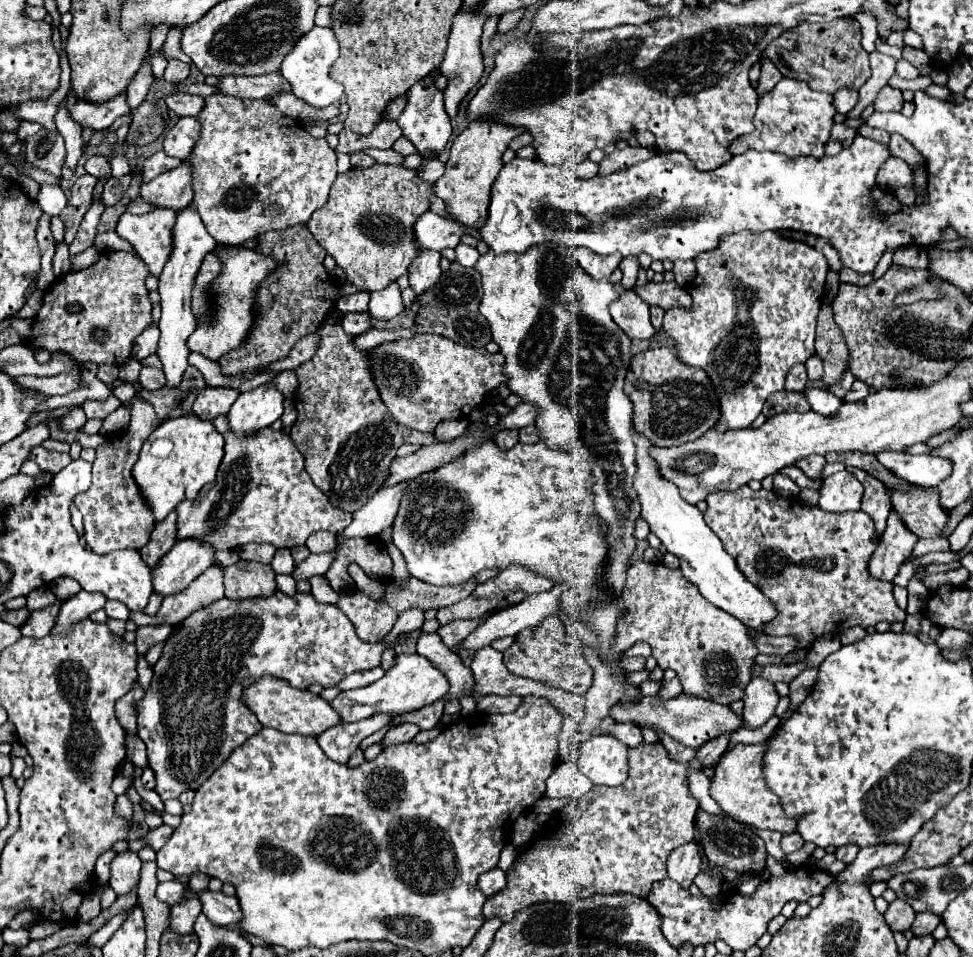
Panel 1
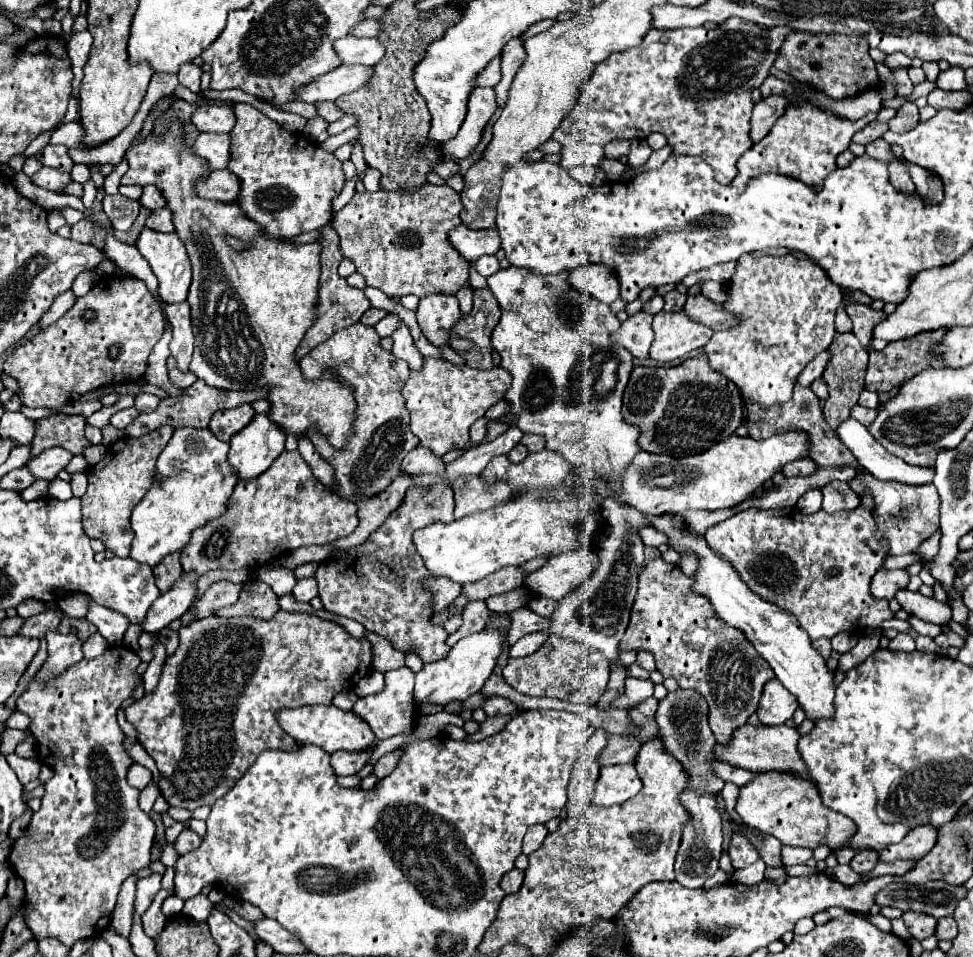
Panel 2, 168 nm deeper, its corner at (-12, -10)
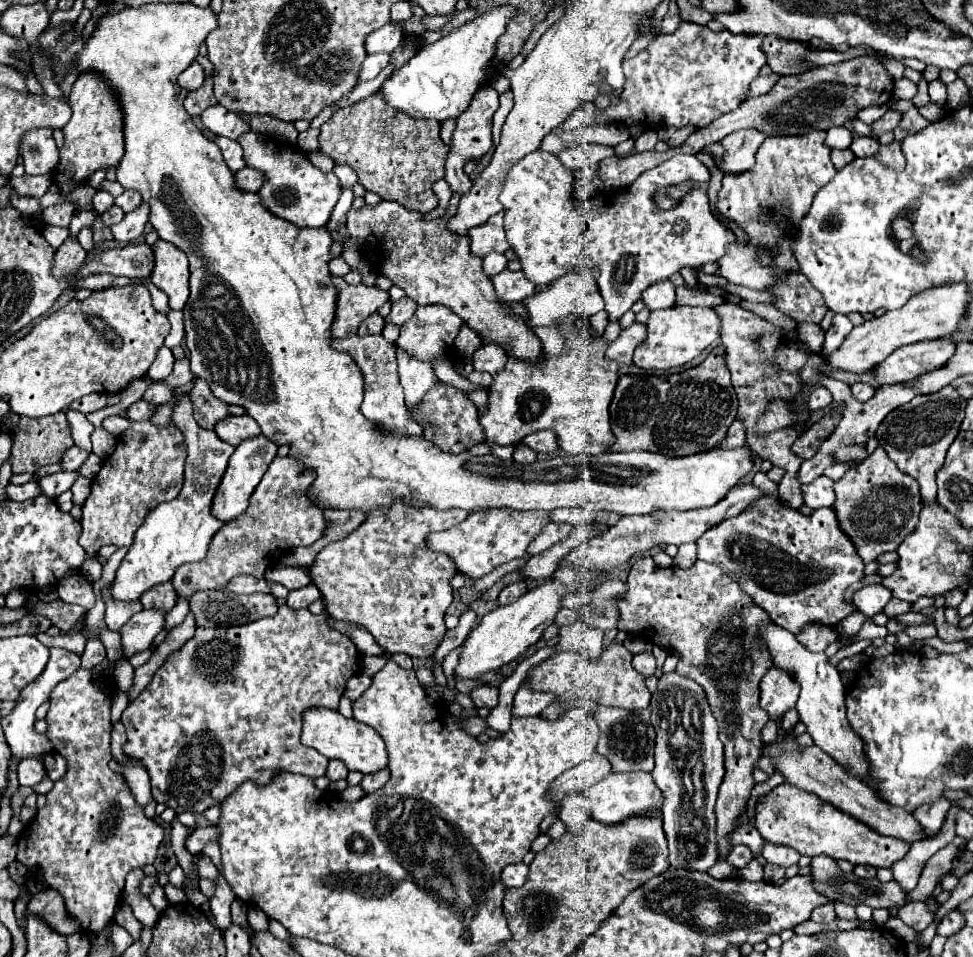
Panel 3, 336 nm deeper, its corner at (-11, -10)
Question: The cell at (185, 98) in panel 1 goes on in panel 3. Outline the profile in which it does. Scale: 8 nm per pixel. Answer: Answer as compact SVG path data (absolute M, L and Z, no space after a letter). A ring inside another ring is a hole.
M220 103L206 109L200 117L206 129L210 129L214 135L222 135L228 139L238 139L250 129L248 123L244 123L236 113L228 111L226 107L220 107Z

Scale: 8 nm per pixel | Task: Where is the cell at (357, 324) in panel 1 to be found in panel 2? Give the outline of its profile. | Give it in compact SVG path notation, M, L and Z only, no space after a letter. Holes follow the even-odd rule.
M387 313L385 319L381 319L381 321L375 325L375 331L377 331L381 337L389 337L399 325L401 325L401 321L397 319L397 315Z

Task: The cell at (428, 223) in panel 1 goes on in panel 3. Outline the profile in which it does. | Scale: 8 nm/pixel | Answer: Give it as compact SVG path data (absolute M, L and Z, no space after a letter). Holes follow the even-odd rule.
M502 213L494 215L492 219L488 219L484 225L472 227L468 231L470 237L470 251L476 257L486 257L492 251L504 253L510 249L506 235L504 235L504 227L502 227Z

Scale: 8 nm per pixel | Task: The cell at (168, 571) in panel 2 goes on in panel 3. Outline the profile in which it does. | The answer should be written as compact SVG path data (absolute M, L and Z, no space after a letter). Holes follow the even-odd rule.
M160 583L156 587L152 587L152 591L144 593L140 597L140 601L144 603L144 609L162 609L162 611L170 611L176 605L176 589L172 587L172 583Z

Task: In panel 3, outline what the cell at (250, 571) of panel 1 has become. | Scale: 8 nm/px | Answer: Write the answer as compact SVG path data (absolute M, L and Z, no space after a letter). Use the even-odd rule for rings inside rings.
M200 591L192 595L190 611L196 615L198 627L230 627L274 617L278 605L270 593L230 595L224 591Z

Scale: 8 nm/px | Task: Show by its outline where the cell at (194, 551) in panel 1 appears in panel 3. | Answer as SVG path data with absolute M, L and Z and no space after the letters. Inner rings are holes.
M140 611L136 613L122 629L122 647L124 655L130 657L138 651L144 651L152 645L154 637L164 629L164 611Z

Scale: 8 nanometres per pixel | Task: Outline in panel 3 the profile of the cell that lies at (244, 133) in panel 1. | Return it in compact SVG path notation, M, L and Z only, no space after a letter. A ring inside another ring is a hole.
M246 131L240 135L238 143L244 149L246 167L252 167L264 175L266 183L262 183L258 195L262 205L272 215L296 227L326 227L340 197L340 183L334 173L324 173L308 161L304 151L296 151L292 145L270 139L268 135Z

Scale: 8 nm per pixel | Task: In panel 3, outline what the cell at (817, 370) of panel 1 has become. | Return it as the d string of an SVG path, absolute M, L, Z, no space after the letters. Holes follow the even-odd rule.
M812 387L810 391L810 399L808 399L808 409L810 411L816 411L816 409L822 409L826 405L832 403L832 393L824 387Z

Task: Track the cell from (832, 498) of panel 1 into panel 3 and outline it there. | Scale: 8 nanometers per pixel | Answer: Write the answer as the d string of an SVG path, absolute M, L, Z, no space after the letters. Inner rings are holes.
M818 477L816 481L812 481L810 485L802 485L802 493L804 493L804 503L810 509L820 509L820 507L832 507L832 503L836 503L836 495L834 495L834 481L830 477Z

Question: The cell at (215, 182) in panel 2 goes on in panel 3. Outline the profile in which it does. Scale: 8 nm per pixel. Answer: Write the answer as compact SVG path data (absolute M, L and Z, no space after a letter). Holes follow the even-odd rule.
M240 169L238 173L234 173L234 181L236 181L236 187L240 191L248 191L248 193L256 193L264 181L264 177L260 175L260 171L256 169Z

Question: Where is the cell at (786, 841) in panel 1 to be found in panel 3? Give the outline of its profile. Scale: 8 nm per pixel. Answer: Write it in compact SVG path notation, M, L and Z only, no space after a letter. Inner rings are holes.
M766 843L766 845L764 845L764 859L766 859L768 863L780 865L780 867L790 867L790 865L796 865L796 863L798 863L800 855L798 855L798 851L792 849L792 847Z

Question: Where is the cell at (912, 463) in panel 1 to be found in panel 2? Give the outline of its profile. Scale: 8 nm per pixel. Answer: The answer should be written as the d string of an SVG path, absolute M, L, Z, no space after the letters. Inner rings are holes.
M847 419L837 429L839 439L855 455L861 467L877 479L901 481L905 485L919 485L933 481L933 469L913 467L899 457L893 457L885 447L881 447L873 435L855 419Z

